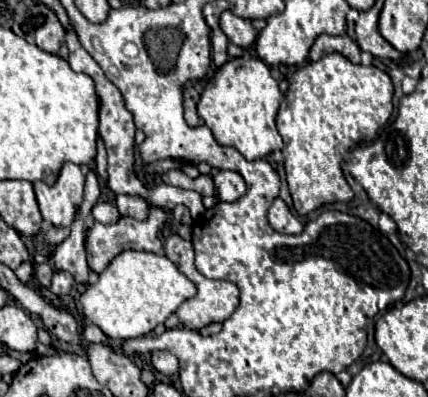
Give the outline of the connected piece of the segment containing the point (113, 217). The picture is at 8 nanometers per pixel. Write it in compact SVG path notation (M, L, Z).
M98 202L92 209L92 216L95 221L103 224L113 224L121 218L119 210L113 204L107 202Z

